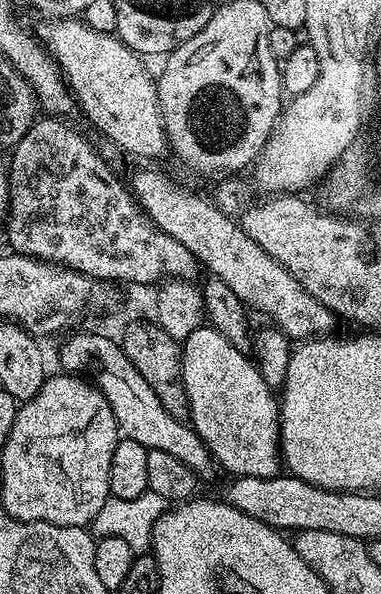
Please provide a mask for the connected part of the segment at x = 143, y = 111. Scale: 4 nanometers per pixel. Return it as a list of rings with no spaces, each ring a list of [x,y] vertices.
[[[78,17],[43,20],[37,29],[37,37],[59,65],[78,109],[80,106],[105,137],[116,142],[125,153],[136,154],[139,158],[159,158],[168,153],[167,133],[159,111],[159,88],[140,55],[130,50],[115,34],[97,32],[97,28],[89,28],[89,24]]]

